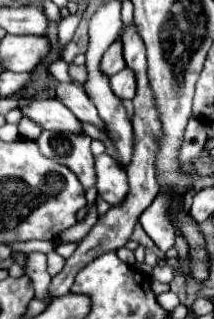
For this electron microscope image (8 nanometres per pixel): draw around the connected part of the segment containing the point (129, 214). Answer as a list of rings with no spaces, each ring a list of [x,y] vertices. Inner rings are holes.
[[[130,25],[126,31],[124,31],[124,37],[122,37],[122,45],[124,45],[124,61],[126,61],[126,67],[134,71],[136,75],[136,95],[132,99],[134,103],[134,115],[132,115],[132,123],[134,123],[134,135],[136,135],[136,145],[134,145],[134,155],[132,155],[132,163],[126,167],[126,173],[128,173],[128,185],[130,185],[130,191],[126,195],[126,199],[118,205],[118,207],[110,207],[110,211],[106,215],[102,215],[98,219],[98,223],[92,227],[92,231],[84,237],[84,241],[80,241],[78,249],[74,251],[74,255],[66,261],[64,269],[52,277],[52,285],[50,285],[50,293],[54,297],[60,297],[60,295],[66,295],[70,293],[70,287],[74,283],[74,277],[76,273],[88,265],[92,259],[100,257],[102,253],[106,251],[116,251],[120,247],[124,247],[132,235],[132,229],[138,221],[138,217],[142,215],[142,211],[154,201],[154,197],[158,195],[160,191],[160,183],[158,183],[158,165],[156,165],[156,149],[158,149],[158,141],[162,139],[162,123],[160,123],[160,113],[158,113],[158,105],[156,105],[156,99],[154,99],[154,91],[150,91],[150,85],[148,85],[148,75],[146,75],[146,51],[142,47],[142,39],[140,35],[136,33],[136,27]]]

